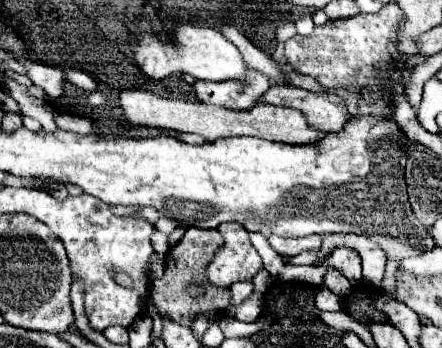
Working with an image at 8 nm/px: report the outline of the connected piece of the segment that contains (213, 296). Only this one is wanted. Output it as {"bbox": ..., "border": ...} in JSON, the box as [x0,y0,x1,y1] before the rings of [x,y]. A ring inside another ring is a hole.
{"bbox":[151,228,229,326],"border":[[[187,228],[181,242],[167,252],[165,274],[163,274],[163,278],[153,280],[153,294],[151,294],[153,304],[161,316],[169,318],[175,324],[191,326],[191,320],[199,312],[215,310],[221,314],[225,310],[225,306],[229,304],[229,290],[213,290],[213,286],[205,278],[205,266],[209,264],[209,258],[213,258],[213,254],[215,254],[217,246],[221,246],[221,242],[223,242],[223,238],[221,238],[219,230]],[[193,284],[203,290],[201,296],[189,294],[189,286],[193,286]]]}

